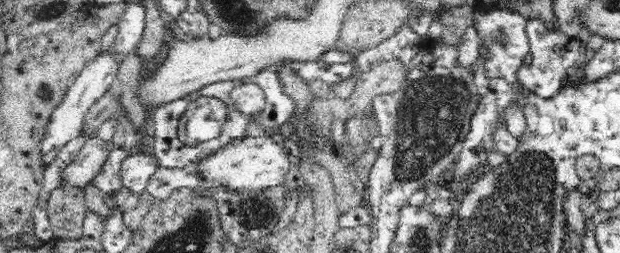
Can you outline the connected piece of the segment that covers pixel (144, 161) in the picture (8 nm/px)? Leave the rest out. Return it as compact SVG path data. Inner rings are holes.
M151 148L146 152L126 152L126 159L121 163L121 186L128 188L138 197L146 190L150 177L158 168L158 160Z

